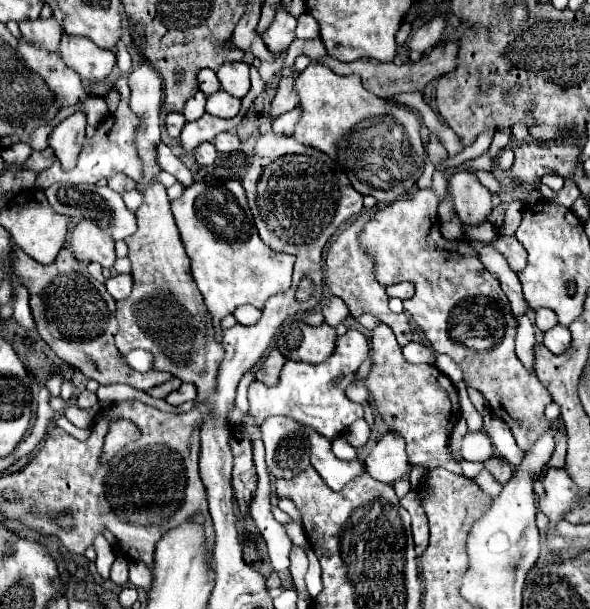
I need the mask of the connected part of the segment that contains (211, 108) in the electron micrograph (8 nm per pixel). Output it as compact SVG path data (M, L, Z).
M221 89L207 97L207 113L215 115L215 117L221 117L221 119L235 117L239 113L239 107L241 107L241 101L231 97L229 93L225 93Z

